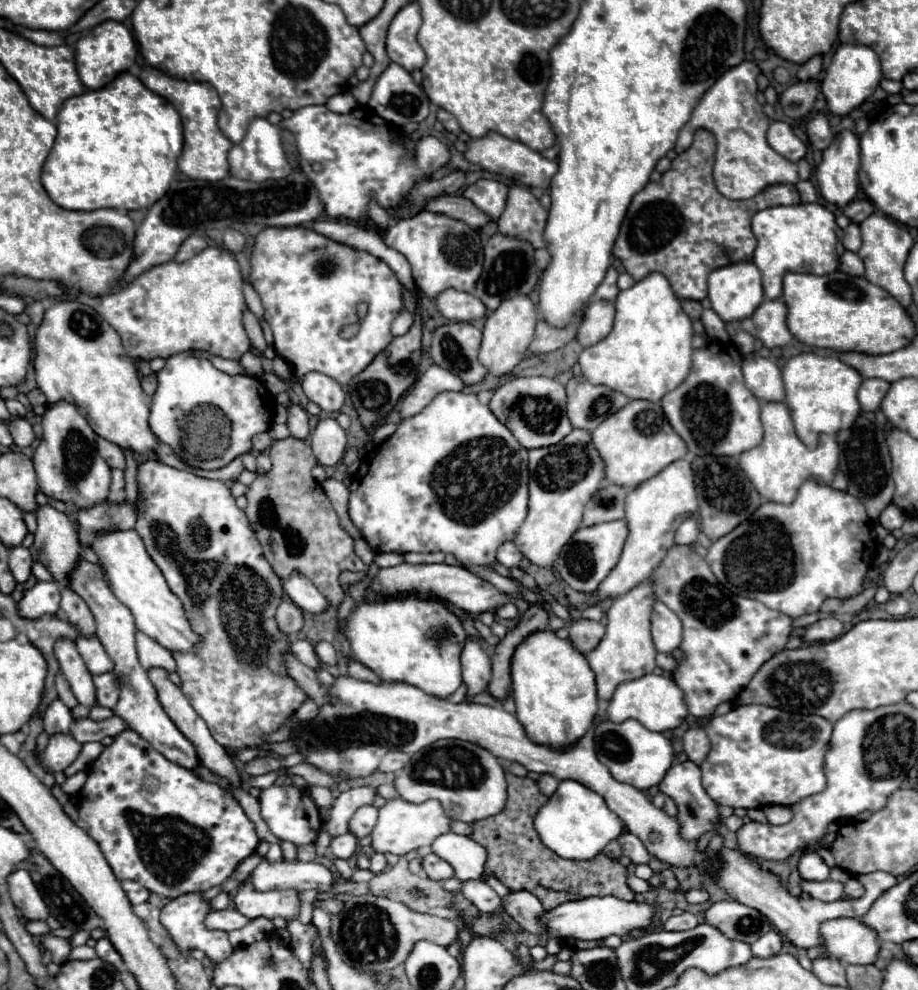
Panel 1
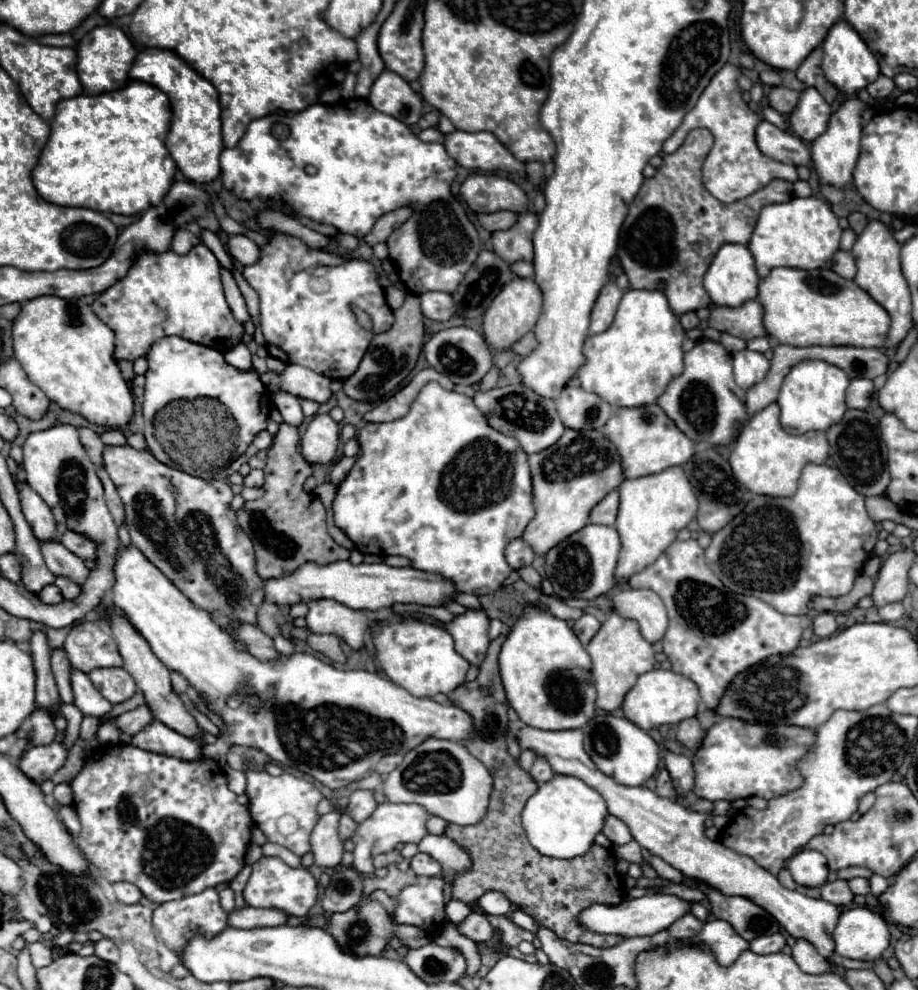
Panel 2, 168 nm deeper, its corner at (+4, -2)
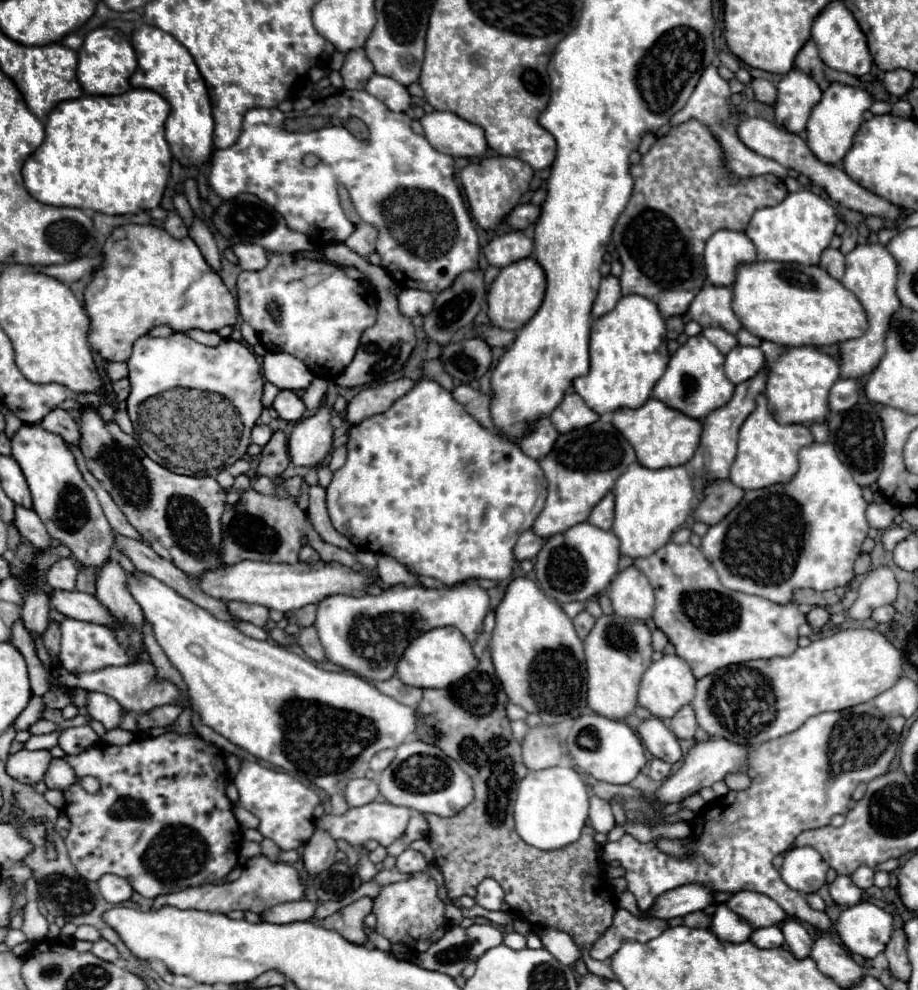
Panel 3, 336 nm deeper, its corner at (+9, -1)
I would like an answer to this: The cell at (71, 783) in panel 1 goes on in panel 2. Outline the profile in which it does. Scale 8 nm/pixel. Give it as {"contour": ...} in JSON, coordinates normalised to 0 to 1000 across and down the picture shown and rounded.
{"contour":[[[65,791],[61,793],[59,797],[59,807],[65,811],[65,813],[78,813],[78,801],[76,801],[76,793],[74,791]]]}

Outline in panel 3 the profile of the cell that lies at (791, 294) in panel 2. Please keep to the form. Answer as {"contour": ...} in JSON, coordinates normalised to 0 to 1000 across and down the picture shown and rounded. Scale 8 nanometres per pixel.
{"contour":[[[818,265],[805,267],[801,273],[801,283],[796,287],[798,303],[796,311],[812,333],[829,343],[840,343],[853,349],[905,349],[927,341],[936,341],[944,331],[944,319],[936,303],[925,295],[914,283],[907,283],[892,269],[875,267],[853,267],[853,265]]]}

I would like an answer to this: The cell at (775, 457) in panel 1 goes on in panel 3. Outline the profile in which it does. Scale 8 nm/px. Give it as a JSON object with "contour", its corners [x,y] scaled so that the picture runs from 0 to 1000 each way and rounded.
{"contour":[[[827,398],[822,402],[822,414],[814,420],[805,434],[805,448],[803,448],[803,461],[796,471],[798,489],[803,489],[809,495],[825,495],[836,493],[849,487],[859,487],[868,479],[868,459],[875,451],[881,451],[886,446],[886,438],[875,428],[849,428],[842,424],[840,416],[836,414],[836,402]]]}

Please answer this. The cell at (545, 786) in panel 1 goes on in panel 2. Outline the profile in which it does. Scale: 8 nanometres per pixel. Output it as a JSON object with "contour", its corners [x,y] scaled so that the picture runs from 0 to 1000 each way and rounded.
{"contour":[[[584,765],[577,783],[584,791],[595,791],[595,789],[599,789],[599,785],[603,785],[603,779],[601,779],[601,775],[597,773],[597,769],[593,765]]]}

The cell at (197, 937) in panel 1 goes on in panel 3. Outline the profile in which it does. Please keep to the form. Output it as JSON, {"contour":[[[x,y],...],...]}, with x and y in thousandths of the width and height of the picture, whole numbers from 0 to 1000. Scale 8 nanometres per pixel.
{"contour":[[[278,865],[271,867],[265,883],[256,891],[241,891],[241,893],[221,893],[215,897],[202,897],[186,903],[175,903],[169,907],[167,917],[175,915],[191,915],[191,917],[212,917],[212,919],[225,919],[225,921],[252,921],[252,919],[273,919],[278,923],[284,923],[302,913],[319,911],[330,907],[330,893],[326,889],[324,879],[317,873],[310,871],[295,871],[291,865]]]}

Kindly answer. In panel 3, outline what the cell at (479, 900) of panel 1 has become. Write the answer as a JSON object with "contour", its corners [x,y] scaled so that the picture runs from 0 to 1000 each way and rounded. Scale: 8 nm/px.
{"contour":[[[528,887],[520,897],[517,909],[528,919],[546,919],[548,917],[548,897],[544,895],[541,889]]]}

